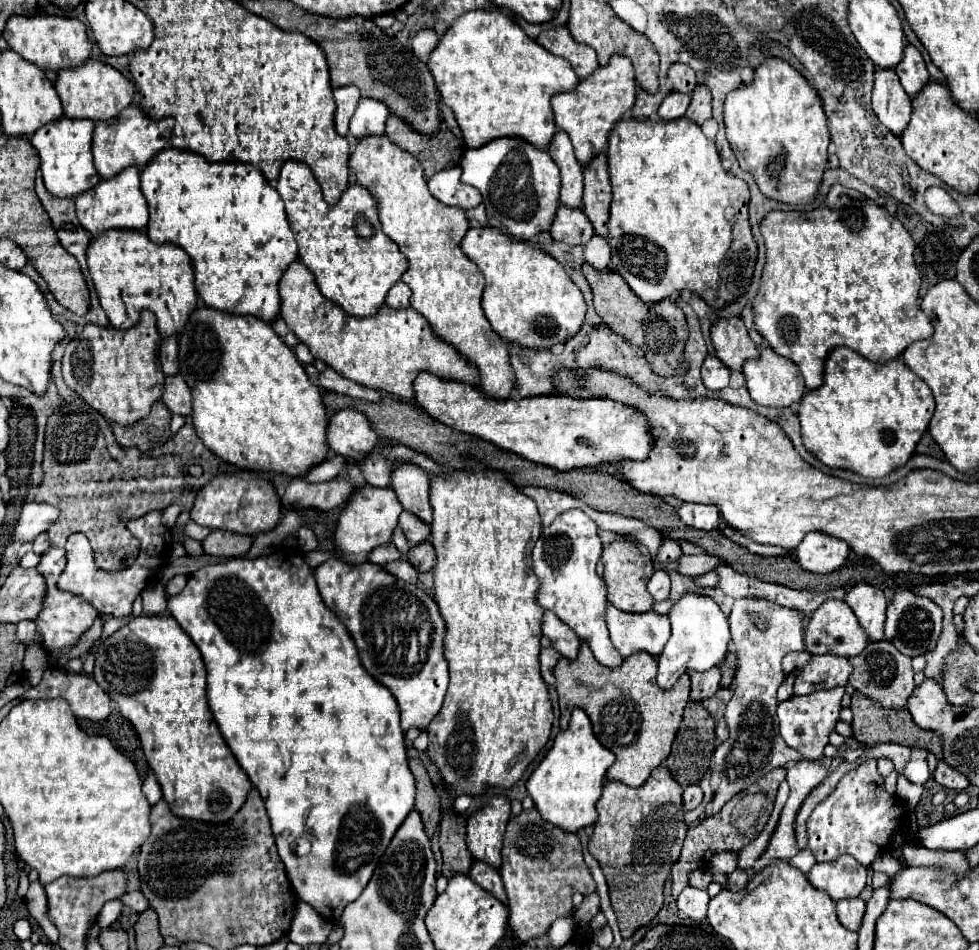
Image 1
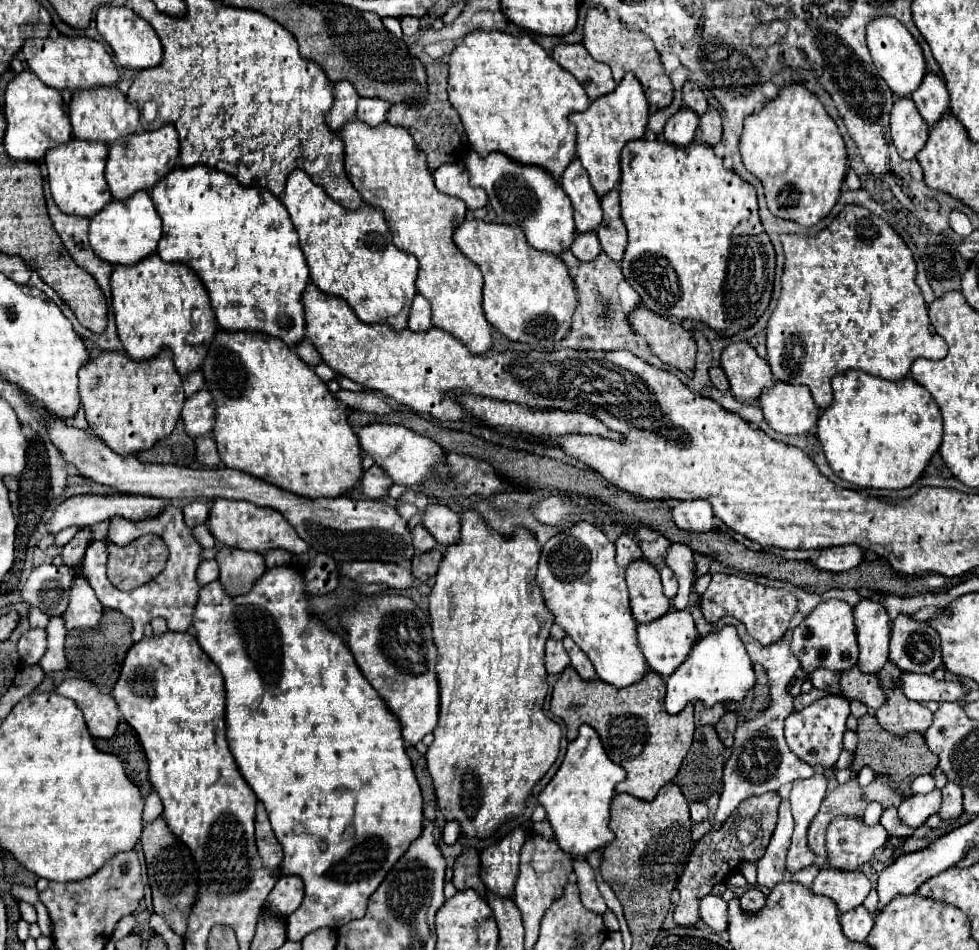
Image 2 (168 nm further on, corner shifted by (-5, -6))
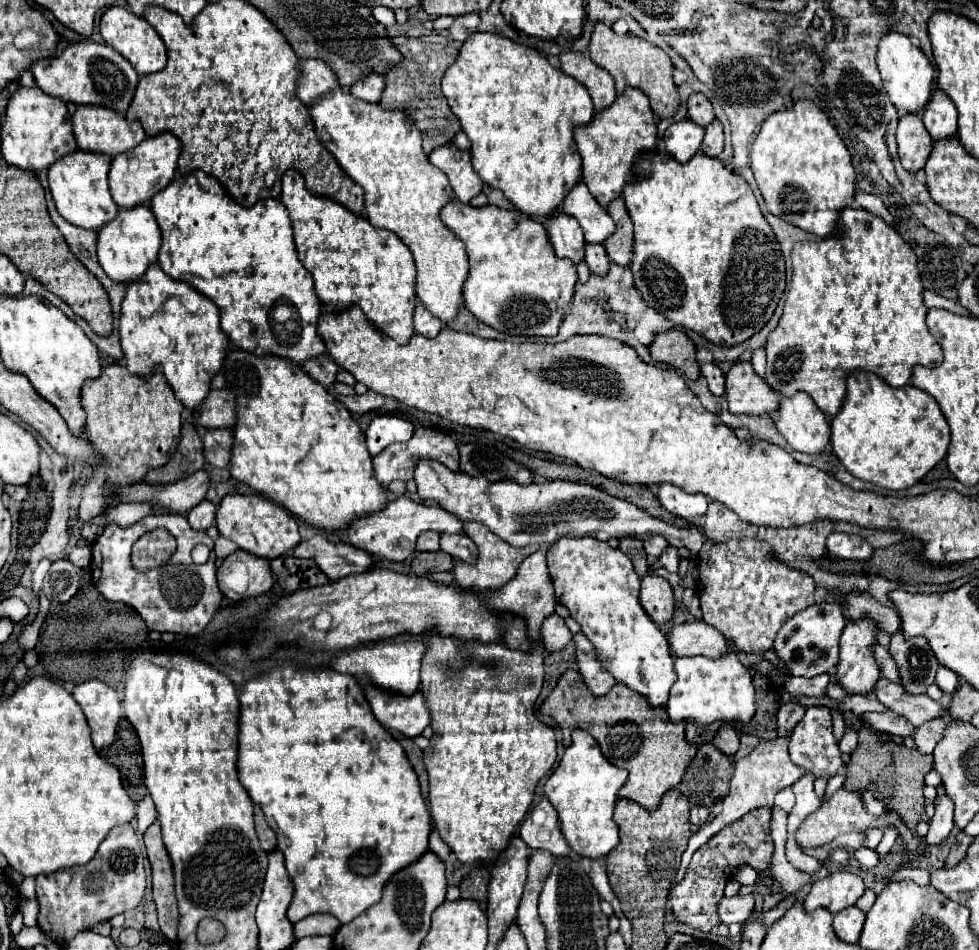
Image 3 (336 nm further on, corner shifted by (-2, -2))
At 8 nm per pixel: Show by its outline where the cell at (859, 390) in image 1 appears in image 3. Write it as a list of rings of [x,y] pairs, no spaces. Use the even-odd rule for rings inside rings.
[[[870,371],[848,375],[846,397],[830,429],[832,453],[854,477],[894,491],[916,485],[946,455],[950,443],[948,423],[934,397],[914,385],[894,389]]]

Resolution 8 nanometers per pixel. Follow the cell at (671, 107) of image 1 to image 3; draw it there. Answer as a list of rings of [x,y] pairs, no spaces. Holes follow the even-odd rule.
[[[682,119],[672,123],[664,133],[666,151],[676,157],[676,161],[686,163],[698,149],[704,137],[704,127],[696,125],[692,119]]]

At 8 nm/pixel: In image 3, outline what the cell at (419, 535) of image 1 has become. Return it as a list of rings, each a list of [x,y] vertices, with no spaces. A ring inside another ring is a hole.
[[[426,531],[426,533],[422,533],[420,537],[418,537],[418,543],[416,543],[416,549],[418,551],[438,551],[438,539],[440,539],[440,535],[438,533],[434,533],[434,531]]]

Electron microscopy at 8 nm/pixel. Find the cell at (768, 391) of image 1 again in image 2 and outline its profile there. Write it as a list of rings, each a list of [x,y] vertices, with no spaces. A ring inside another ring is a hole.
[[[777,381],[761,397],[761,409],[769,427],[783,435],[815,433],[821,409],[815,405],[809,387]]]

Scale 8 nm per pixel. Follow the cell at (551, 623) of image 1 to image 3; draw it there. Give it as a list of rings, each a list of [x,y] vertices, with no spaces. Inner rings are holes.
[[[582,633],[574,635],[574,643],[576,643],[578,671],[580,671],[586,687],[594,695],[606,695],[612,689],[612,685],[616,683],[614,677],[610,677],[610,673],[602,671],[602,667],[598,665],[598,659],[594,659],[594,653],[592,653],[588,639]]]

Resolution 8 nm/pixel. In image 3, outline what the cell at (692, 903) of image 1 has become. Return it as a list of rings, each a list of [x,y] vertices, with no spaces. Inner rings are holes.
[[[730,897],[722,899],[718,903],[718,917],[720,923],[732,925],[732,923],[742,923],[750,915],[750,909],[754,909],[754,897]]]

